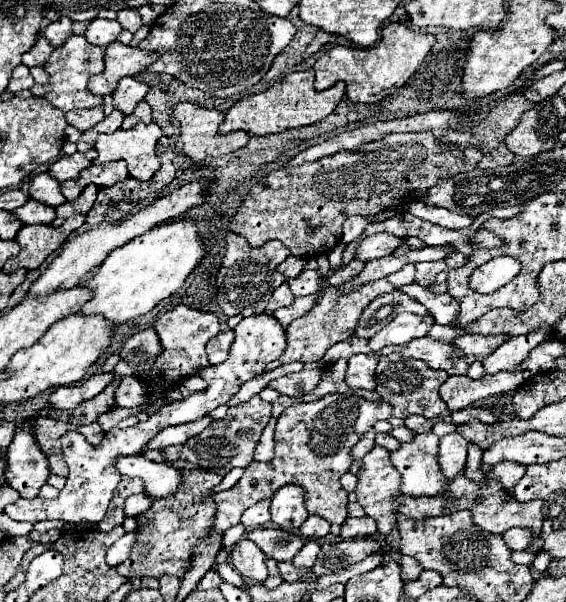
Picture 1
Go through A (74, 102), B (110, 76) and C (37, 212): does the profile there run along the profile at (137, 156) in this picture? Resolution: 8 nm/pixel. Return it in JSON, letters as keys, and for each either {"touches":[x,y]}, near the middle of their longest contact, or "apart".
{"A":"apart","B":"apart","C":"apart"}

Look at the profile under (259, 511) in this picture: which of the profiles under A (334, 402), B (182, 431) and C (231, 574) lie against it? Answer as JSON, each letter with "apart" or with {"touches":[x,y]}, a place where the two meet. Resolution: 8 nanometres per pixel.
{"A":{"touches":[250,506]},"B":"apart","C":"apart"}

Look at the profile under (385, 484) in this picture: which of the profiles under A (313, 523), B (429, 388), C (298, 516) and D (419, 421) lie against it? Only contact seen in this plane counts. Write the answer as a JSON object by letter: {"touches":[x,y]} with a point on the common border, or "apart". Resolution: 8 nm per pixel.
{"A":"apart","B":"apart","C":"apart","D":"apart"}

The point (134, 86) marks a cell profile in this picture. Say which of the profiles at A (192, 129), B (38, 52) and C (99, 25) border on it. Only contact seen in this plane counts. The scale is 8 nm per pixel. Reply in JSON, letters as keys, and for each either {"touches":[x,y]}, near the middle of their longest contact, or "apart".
{"A":"apart","B":"apart","C":"apart"}

